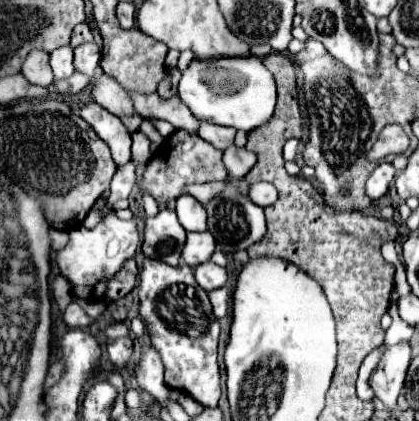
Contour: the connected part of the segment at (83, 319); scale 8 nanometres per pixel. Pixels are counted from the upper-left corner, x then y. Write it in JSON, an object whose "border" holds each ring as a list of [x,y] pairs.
{"border":[[[70,303],[63,315],[64,322],[69,328],[86,328],[93,323],[84,310],[76,303]]]}

